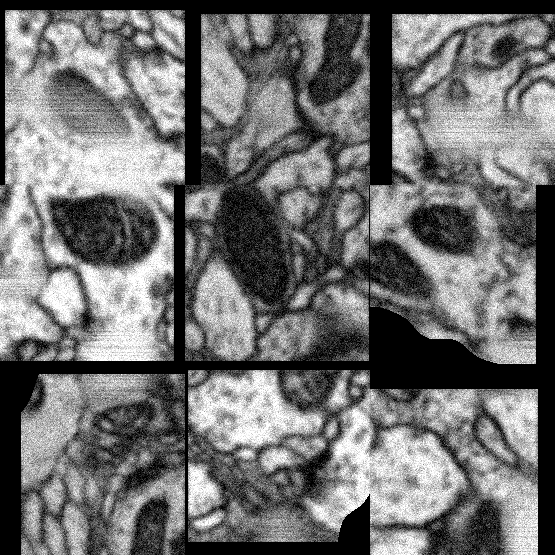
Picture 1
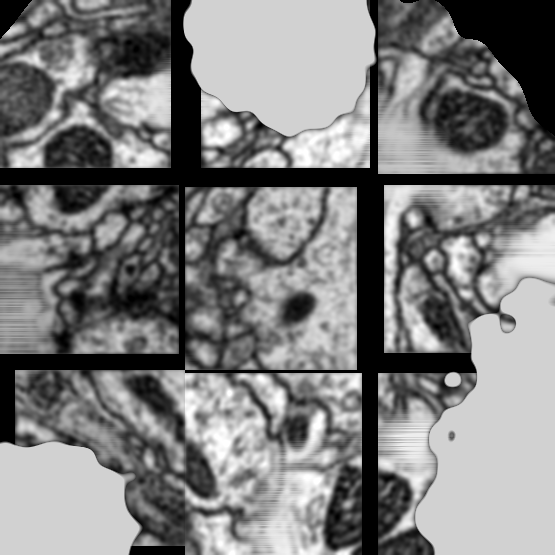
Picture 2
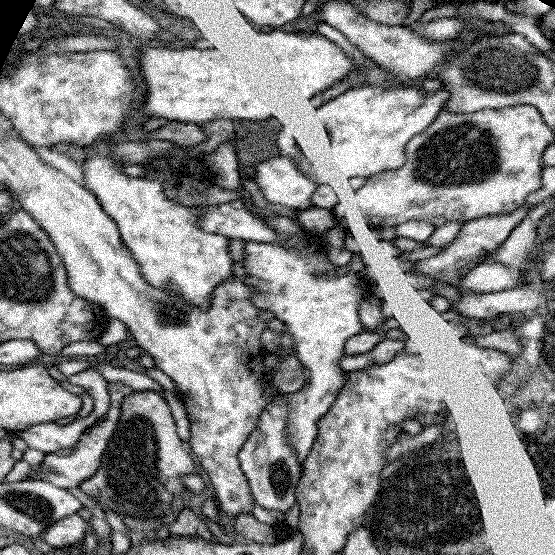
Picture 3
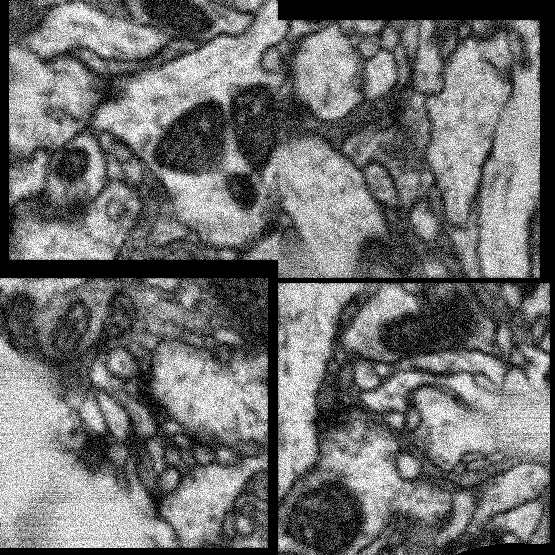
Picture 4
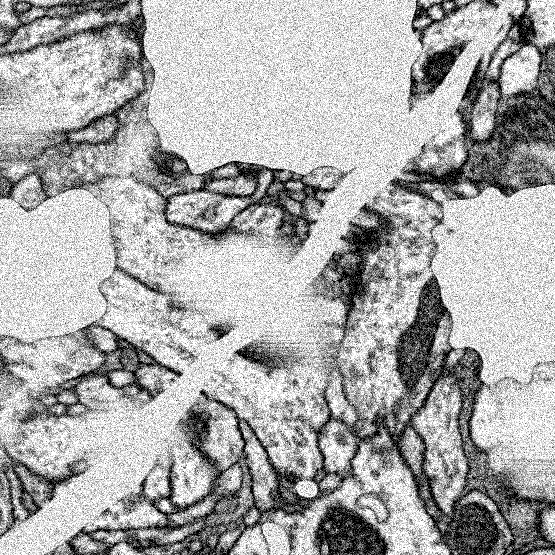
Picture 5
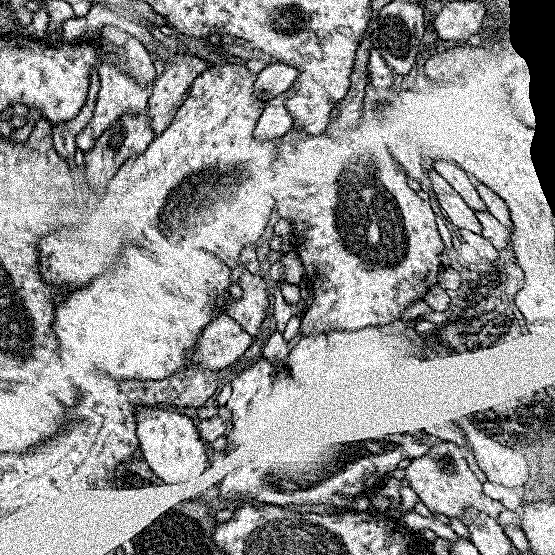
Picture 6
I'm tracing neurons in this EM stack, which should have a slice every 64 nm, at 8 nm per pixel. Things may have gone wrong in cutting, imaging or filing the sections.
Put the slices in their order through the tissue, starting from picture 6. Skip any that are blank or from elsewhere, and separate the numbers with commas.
6, 1, 5, 2, 4, 3

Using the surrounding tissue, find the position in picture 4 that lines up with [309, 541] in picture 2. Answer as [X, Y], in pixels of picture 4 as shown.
[177, 93]

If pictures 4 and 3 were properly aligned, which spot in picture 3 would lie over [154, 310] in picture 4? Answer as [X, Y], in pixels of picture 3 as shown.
[542, 386]

